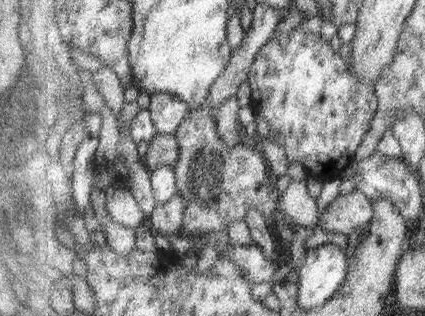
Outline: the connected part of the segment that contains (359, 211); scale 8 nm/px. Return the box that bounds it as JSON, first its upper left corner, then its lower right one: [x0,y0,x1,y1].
[320,190,374,236]

